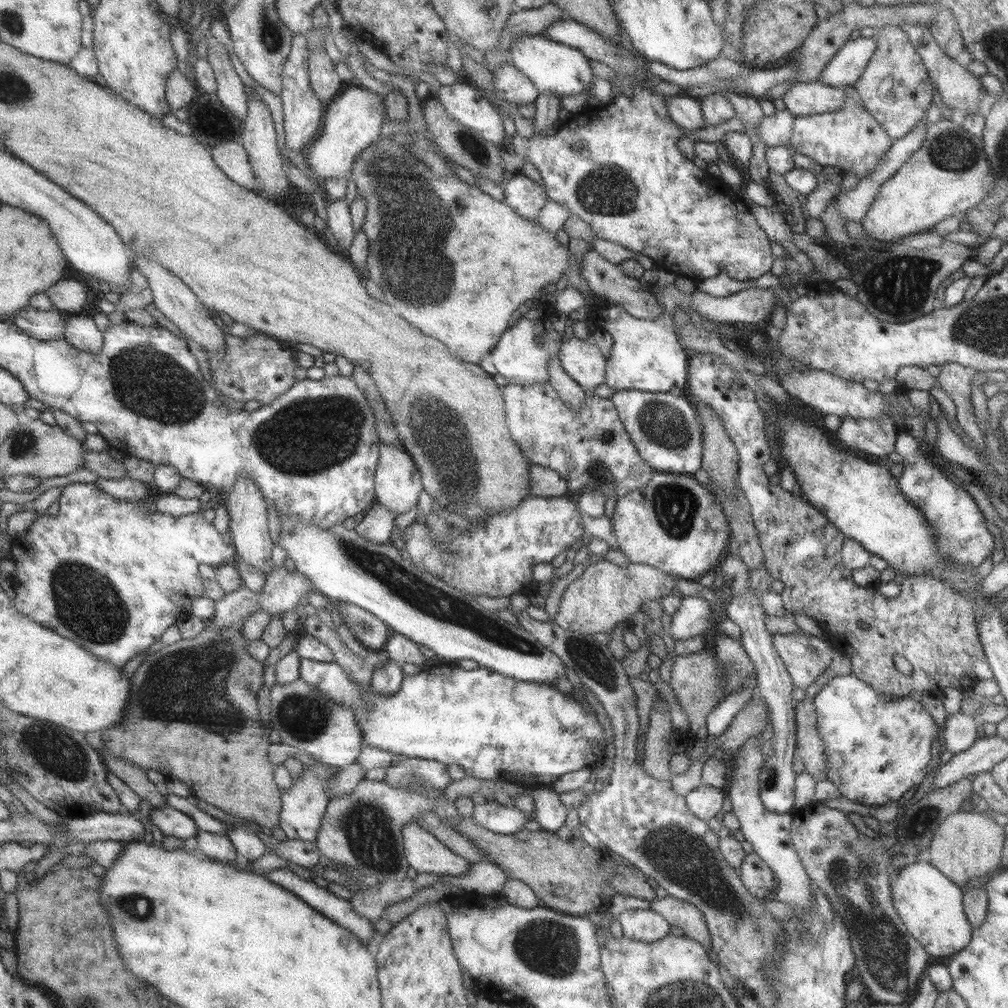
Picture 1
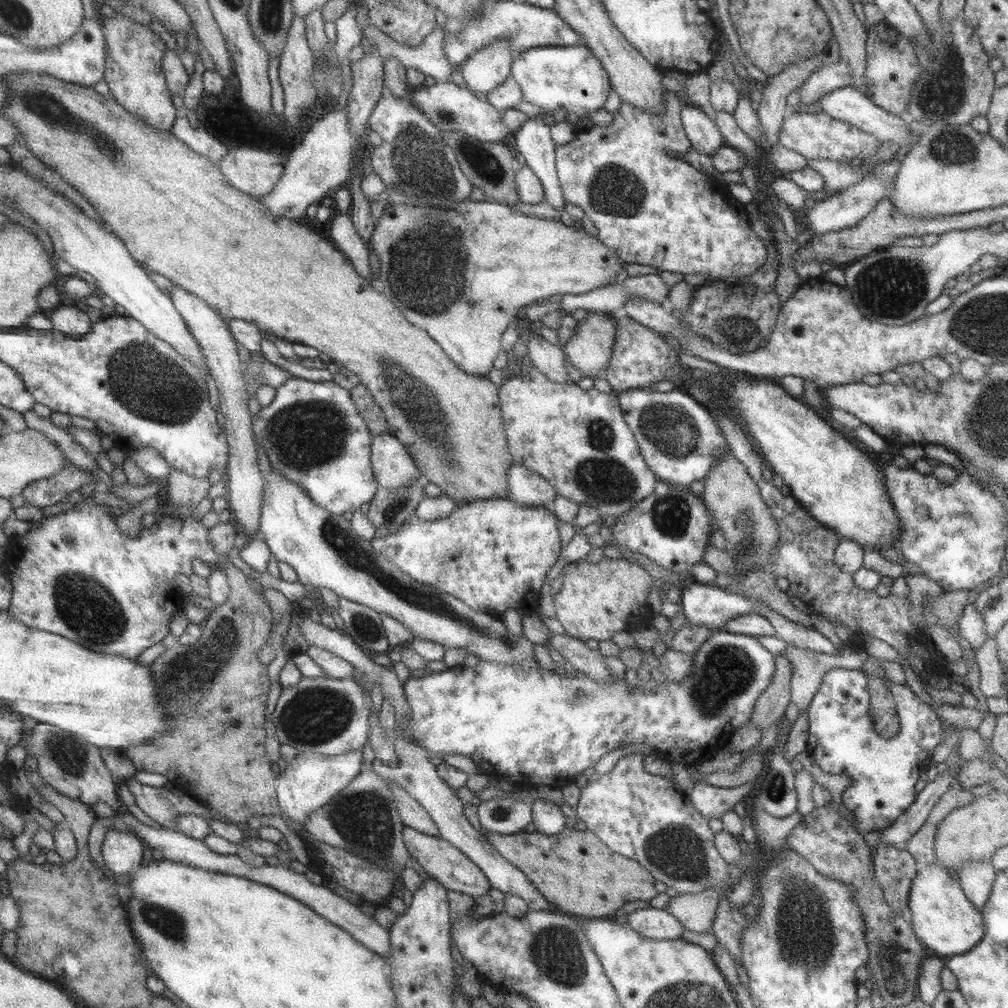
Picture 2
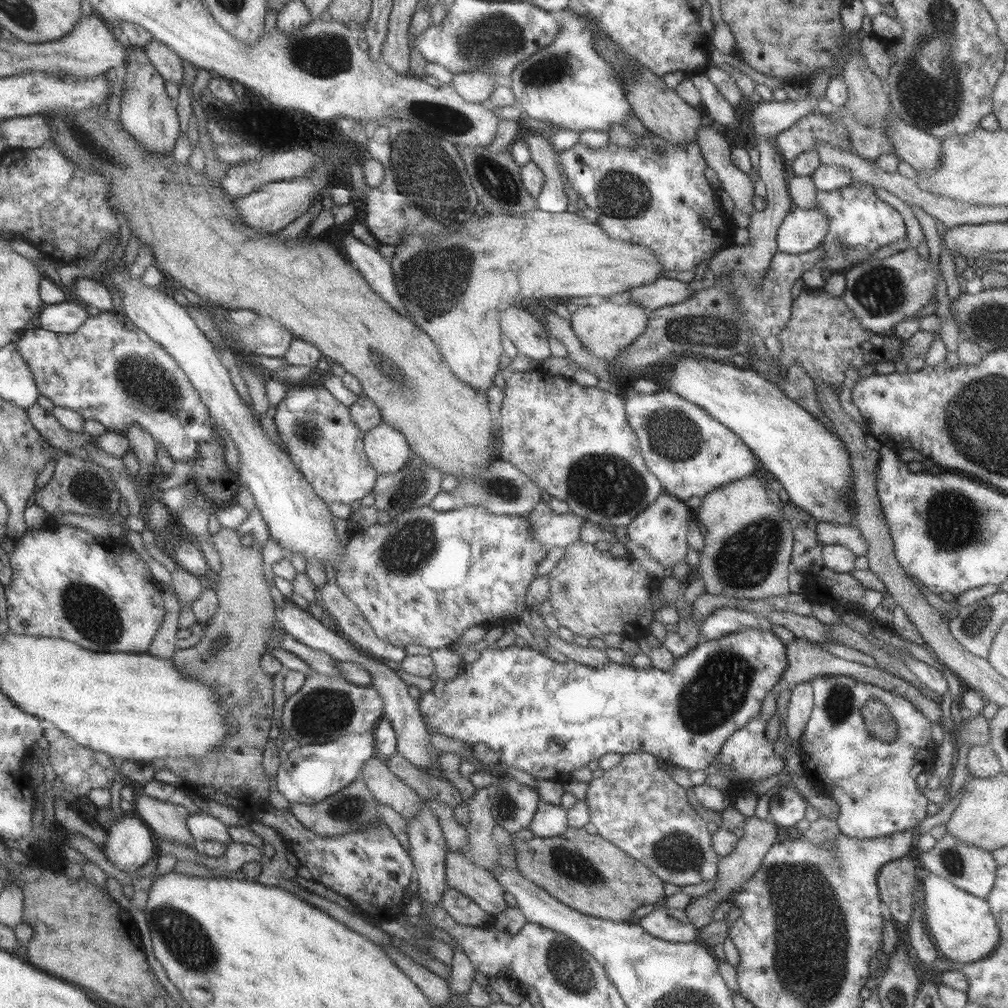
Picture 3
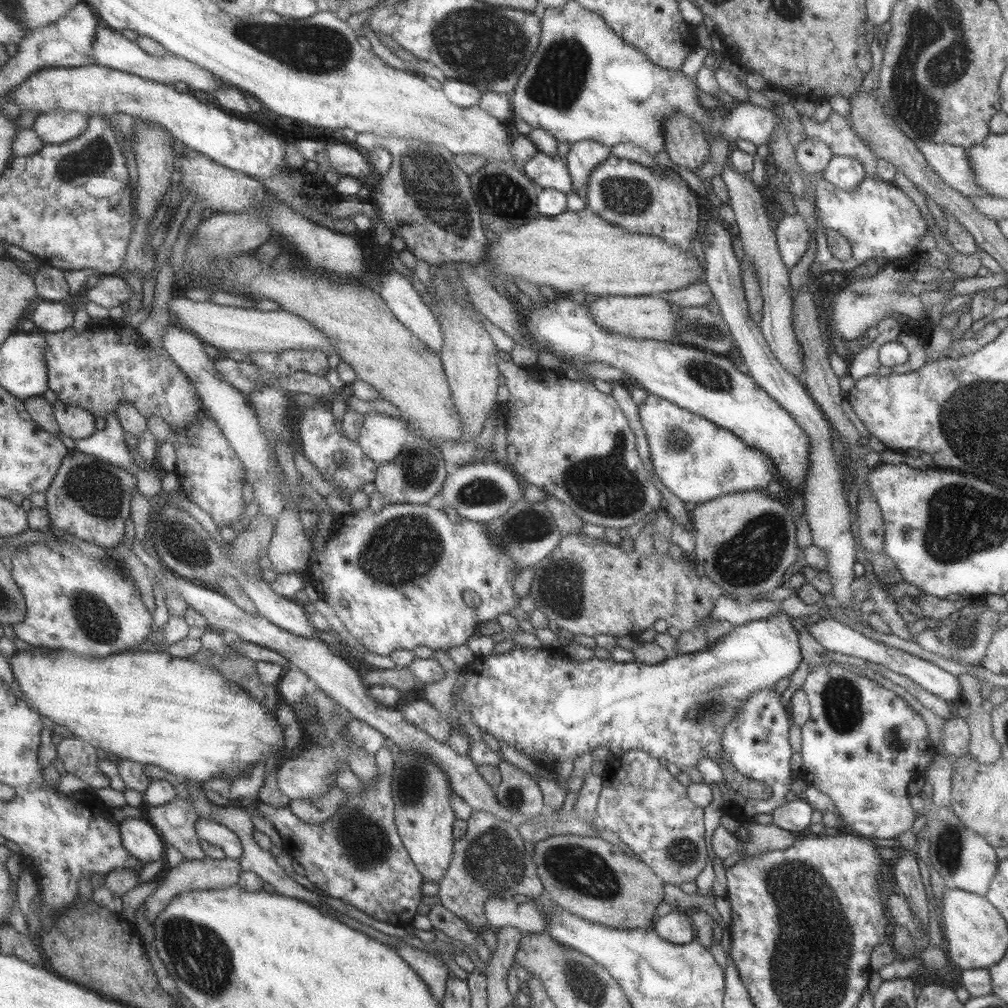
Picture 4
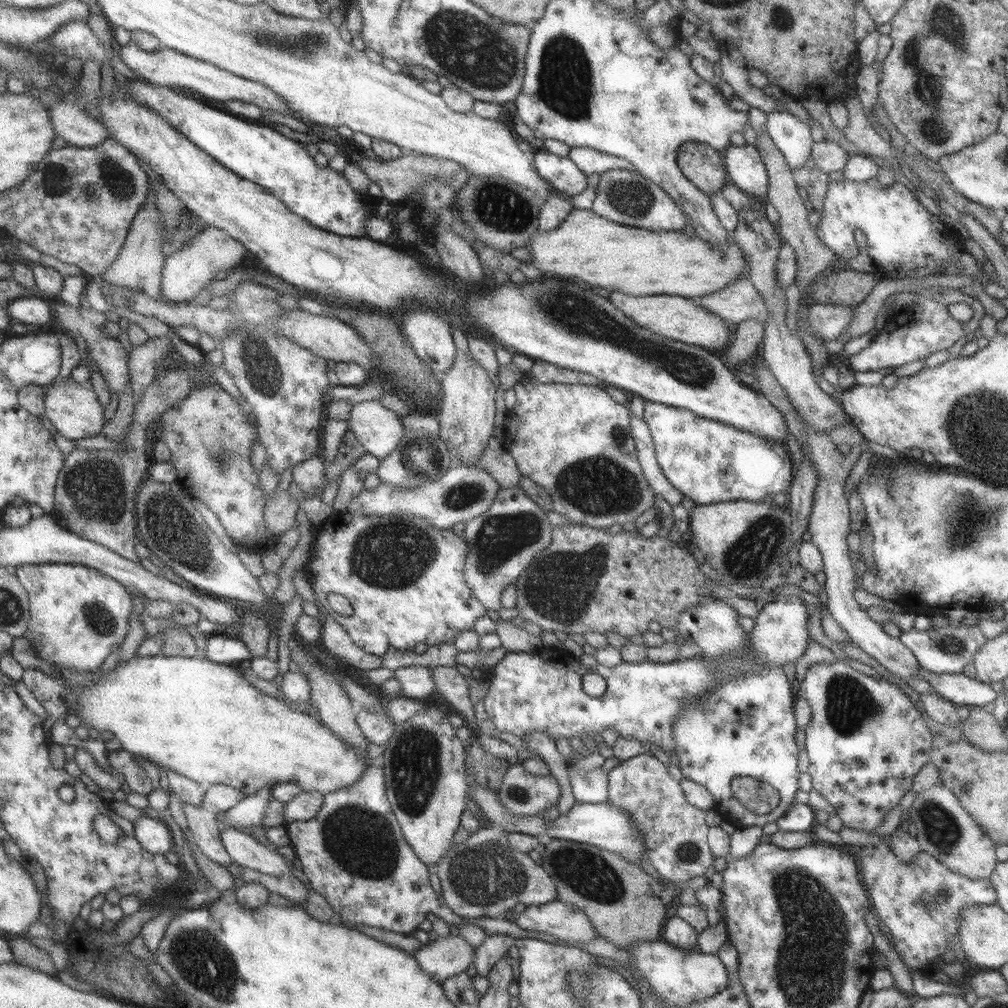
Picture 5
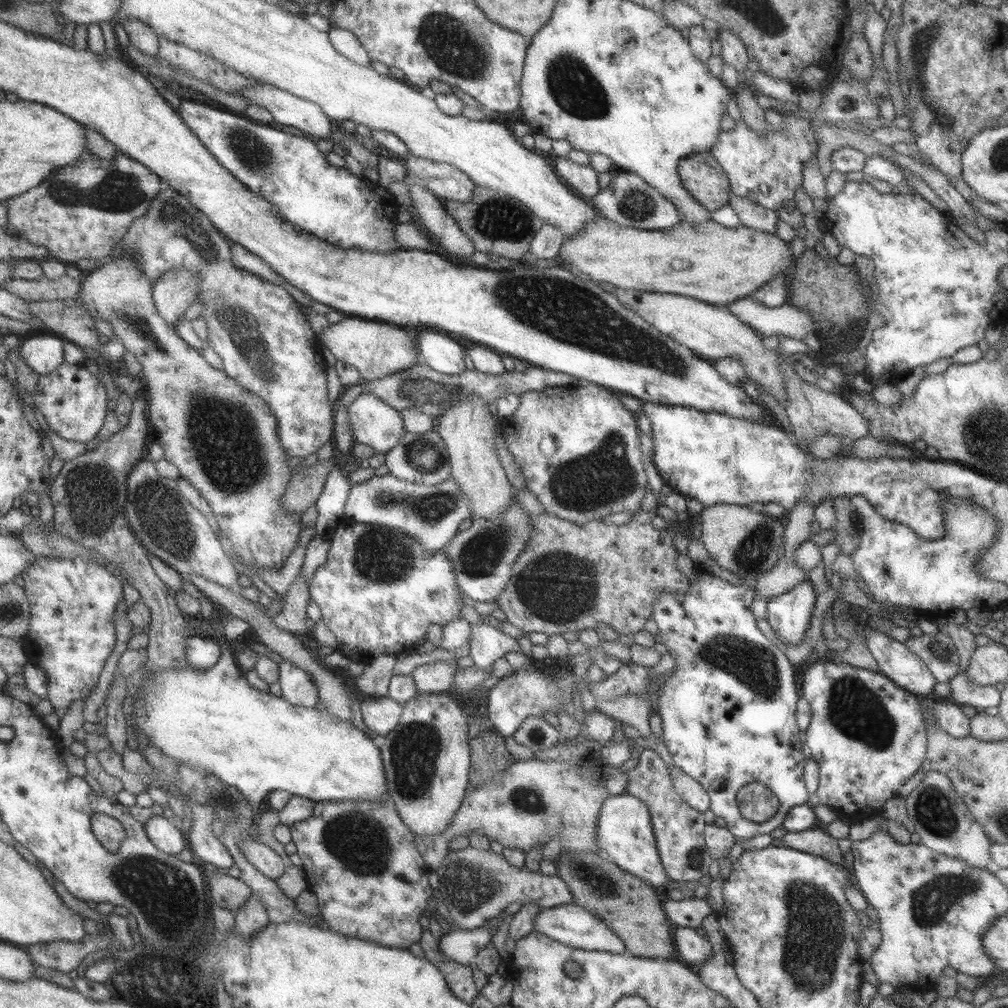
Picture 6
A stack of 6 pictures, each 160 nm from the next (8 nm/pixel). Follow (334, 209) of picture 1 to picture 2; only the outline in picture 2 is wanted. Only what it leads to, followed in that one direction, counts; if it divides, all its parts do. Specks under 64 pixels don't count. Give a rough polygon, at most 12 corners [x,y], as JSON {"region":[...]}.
{"region":[[350,215],[333,216],[329,238],[357,275],[373,280],[370,250]]}

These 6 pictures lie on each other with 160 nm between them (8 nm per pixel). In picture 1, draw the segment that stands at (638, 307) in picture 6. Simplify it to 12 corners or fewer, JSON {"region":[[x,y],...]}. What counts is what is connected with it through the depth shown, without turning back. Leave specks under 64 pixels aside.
{"region":[[570,337],[559,365],[583,390],[605,380],[606,359],[591,339]]}

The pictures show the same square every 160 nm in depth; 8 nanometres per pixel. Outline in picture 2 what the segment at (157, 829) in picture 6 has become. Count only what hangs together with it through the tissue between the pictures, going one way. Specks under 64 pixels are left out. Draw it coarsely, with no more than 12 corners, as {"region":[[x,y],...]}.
{"region":[[107,831],[101,856],[115,875],[131,874],[146,845],[131,833]]}

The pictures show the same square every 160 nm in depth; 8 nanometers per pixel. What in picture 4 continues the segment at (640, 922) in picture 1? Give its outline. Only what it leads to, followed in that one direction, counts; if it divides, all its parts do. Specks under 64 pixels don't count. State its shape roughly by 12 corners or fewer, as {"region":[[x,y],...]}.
{"region":[[672,910],[656,916],[659,938],[685,944],[695,938],[689,913]]}

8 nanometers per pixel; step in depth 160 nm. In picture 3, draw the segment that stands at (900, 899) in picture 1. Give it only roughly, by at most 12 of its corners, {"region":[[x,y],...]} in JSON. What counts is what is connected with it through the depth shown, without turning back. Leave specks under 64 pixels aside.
{"region":[[932,872],[924,925],[945,958],[975,962],[997,946],[989,905]]}

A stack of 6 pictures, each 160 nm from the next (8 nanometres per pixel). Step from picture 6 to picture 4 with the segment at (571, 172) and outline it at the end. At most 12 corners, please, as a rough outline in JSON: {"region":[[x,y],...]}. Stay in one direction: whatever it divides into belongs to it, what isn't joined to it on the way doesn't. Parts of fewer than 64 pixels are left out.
{"region":[[536,151],[519,165],[542,189],[568,194],[564,159]]}

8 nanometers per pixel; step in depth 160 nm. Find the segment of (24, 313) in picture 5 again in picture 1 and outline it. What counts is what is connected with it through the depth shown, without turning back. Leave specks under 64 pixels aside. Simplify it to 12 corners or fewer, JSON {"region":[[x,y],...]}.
{"region":[[64,314],[64,339],[97,355],[103,337],[93,317]]}

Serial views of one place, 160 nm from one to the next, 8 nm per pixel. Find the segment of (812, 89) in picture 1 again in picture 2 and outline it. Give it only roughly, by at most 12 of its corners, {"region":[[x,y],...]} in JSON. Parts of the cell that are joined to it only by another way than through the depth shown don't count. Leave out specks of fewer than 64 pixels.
{"region":[[845,86],[815,105],[881,143],[911,142],[907,119],[891,116]]}

